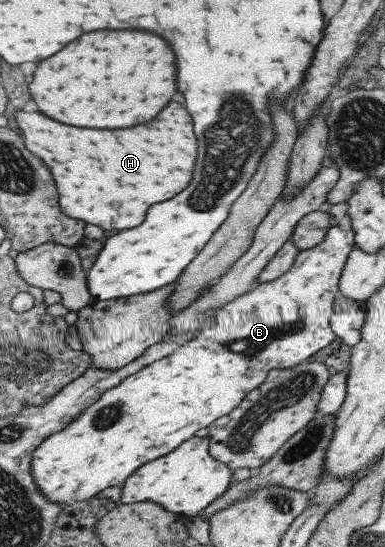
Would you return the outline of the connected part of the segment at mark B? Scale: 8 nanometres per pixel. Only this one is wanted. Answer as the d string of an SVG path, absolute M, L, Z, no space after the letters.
M332 227L324 243L296 255L296 263L284 275L259 284L232 303L218 309L213 323L181 345L172 355L152 363L127 378L118 388L106 391L102 398L84 411L67 429L50 436L34 451L33 474L49 501L73 504L94 498L98 493L126 481L144 463L172 453L199 429L208 428L216 419L230 415L245 398L258 390L272 370L294 368L309 361L336 341L332 317L341 277L350 254L357 247L357 232Z

